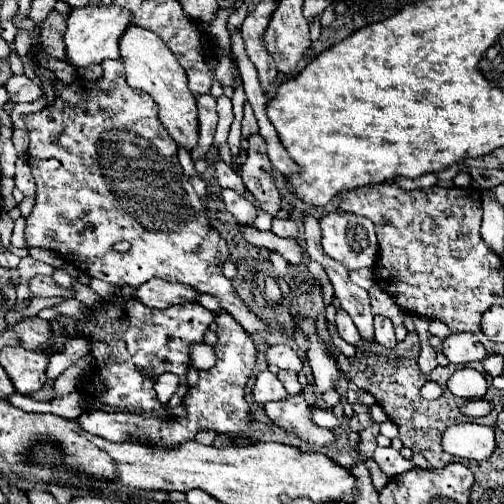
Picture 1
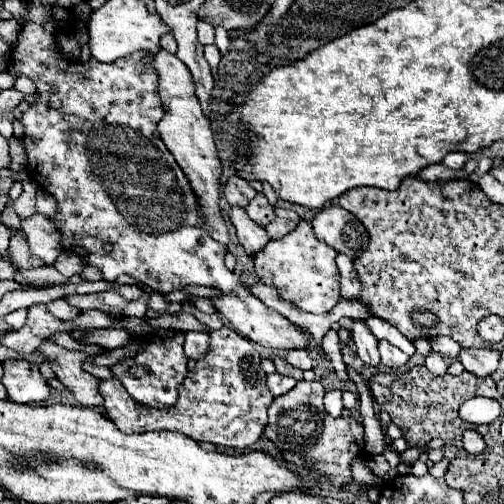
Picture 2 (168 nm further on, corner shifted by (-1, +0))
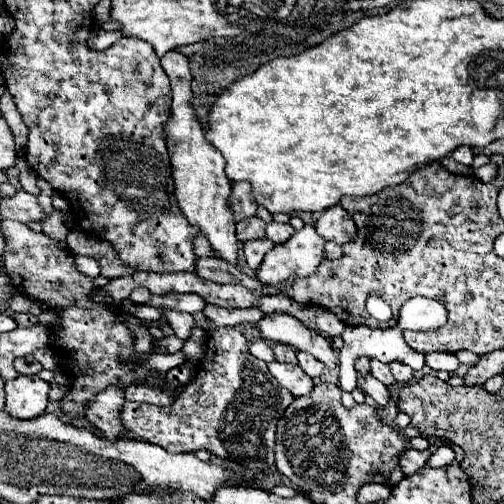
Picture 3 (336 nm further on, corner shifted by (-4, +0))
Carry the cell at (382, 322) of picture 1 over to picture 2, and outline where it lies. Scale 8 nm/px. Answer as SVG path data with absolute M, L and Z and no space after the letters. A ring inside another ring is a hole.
M380 341L378 343L378 349L380 349L382 365L386 365L386 367L400 369L408 361L408 355L404 351L398 351L398 347L394 347L394 345L386 343L386 341Z

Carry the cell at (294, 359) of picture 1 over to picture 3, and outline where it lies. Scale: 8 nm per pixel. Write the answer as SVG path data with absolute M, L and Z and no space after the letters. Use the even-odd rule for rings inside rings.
M299 351L299 353L297 353L297 359L299 359L301 369L303 369L309 377L321 377L321 375L323 375L325 365L323 365L321 361L317 361L313 355L309 355L309 353L305 353L305 351Z

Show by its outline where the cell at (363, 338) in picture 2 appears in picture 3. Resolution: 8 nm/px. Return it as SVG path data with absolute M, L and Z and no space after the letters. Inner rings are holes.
M377 359L371 361L371 375L373 375L377 381L381 381L383 385L387 385L387 387L395 385L395 379L393 379L393 375L391 375L391 369L389 369L385 363L377 361Z

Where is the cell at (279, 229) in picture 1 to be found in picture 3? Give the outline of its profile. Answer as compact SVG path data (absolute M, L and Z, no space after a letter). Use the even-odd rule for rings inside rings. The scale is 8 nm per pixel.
M273 221L267 225L267 237L273 243L285 243L293 233L295 233L295 229L289 223L275 223Z

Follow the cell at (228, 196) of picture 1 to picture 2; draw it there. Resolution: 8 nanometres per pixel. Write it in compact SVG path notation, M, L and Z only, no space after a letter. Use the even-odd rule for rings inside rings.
M230 207L228 217L230 217L230 221L234 223L238 241L240 241L240 245L246 249L246 253L254 255L254 253L258 253L258 251L268 243L268 235L266 235L264 227L258 227L258 225L246 215L246 209L242 209L242 207Z

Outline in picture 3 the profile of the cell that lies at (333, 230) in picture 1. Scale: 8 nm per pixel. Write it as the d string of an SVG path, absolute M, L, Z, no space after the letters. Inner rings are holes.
M335 205L327 211L323 211L319 221L315 223L315 229L325 241L335 241L337 245L349 243L357 233L353 219L341 205Z

